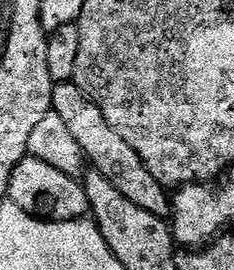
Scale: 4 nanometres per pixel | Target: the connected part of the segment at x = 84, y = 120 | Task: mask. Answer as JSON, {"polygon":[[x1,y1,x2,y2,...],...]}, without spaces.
{"polygon":[[73,83,55,84,52,111,60,115,60,119,64,119,68,131,72,131,76,143,80,143,86,153,87,162,97,172,104,174,128,199,132,199,132,203,144,207,144,211,152,211,152,215,157,217,166,219,171,216,172,201,167,190,155,179,152,171,148,171,144,159,140,159,140,155,136,155,136,151,128,147,120,131,116,131,116,127,112,127,108,119,104,119,100,107,96,107,93,99,87,97,80,86]]}

